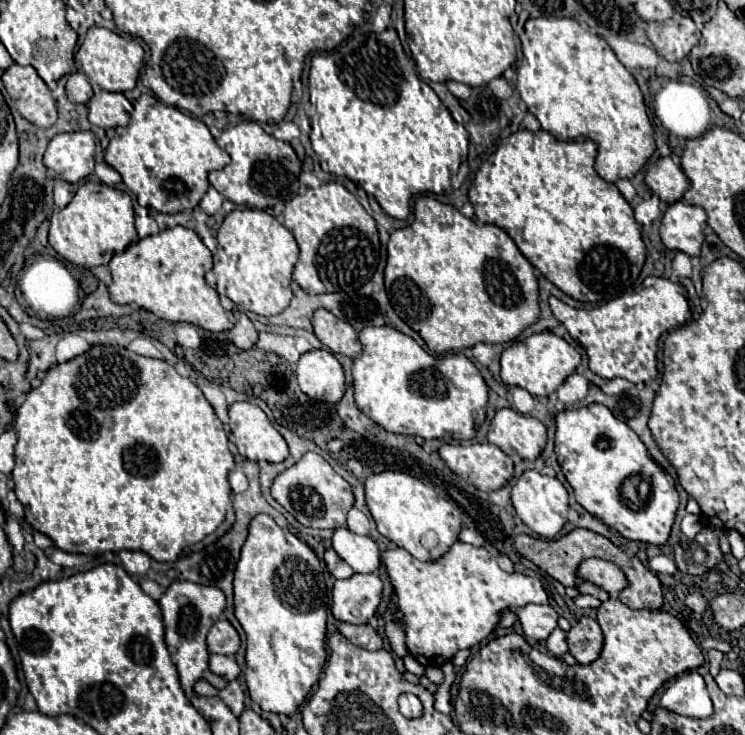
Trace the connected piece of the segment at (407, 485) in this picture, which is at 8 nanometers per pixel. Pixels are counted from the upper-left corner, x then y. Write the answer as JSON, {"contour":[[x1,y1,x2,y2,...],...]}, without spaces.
{"contour":[[383,471,369,475,365,481,365,501,379,533,397,547,407,549,419,561,433,561,441,557,457,541,461,531,461,521,451,517,451,505,425,483,407,473]]}

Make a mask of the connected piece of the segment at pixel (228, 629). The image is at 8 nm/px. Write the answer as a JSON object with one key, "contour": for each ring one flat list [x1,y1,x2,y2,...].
{"contour":[[219,619,207,635,207,647,211,653,235,655,239,649,239,635,235,627,227,619]]}

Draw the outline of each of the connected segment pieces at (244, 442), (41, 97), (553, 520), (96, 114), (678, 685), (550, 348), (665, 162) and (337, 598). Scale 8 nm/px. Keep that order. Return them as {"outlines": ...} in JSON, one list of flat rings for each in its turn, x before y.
{"outlines":[[[237,401,229,405,229,427,235,435,239,455,249,461,281,463,289,457,289,449,279,431,269,423,261,407]],[[13,63,3,75,3,85,17,103,17,111,29,123,37,127,51,127,57,121,55,99,33,67]],[[525,471,513,485,511,503,521,521,543,539,553,539,567,523,567,489,559,483,557,477,547,477,537,471]],[[103,89,95,91,87,107,89,107,89,121,103,129,127,125,133,113,133,105,127,101,123,93,111,93]],[[697,671,683,673,675,683,671,683,663,697,661,707,687,715,687,717,709,717,713,713,713,703,707,693,707,685]],[[551,331,533,333,501,353,501,379,505,385,517,385,527,389,533,397,549,397,575,371,579,361,581,355,563,337,557,337]],[[661,157,649,165,645,173,647,187,665,203,675,203,683,199,683,193,691,187,689,179,671,157]],[[355,573,333,585,333,615,347,623,367,623,381,603,383,583,375,573]]]}

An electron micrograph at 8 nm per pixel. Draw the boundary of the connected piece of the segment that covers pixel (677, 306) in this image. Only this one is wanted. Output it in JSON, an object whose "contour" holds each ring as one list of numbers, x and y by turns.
{"contour":[[647,277,633,293,625,293,597,309,573,309,549,297,553,315,567,327,569,335,581,343,589,357,589,369,605,379,627,379,631,383,645,383,657,375,657,341,659,337,692,319,691,309,683,286,665,277]]}

